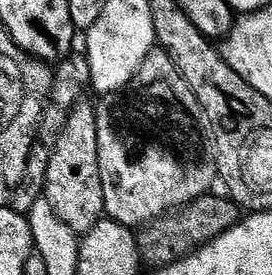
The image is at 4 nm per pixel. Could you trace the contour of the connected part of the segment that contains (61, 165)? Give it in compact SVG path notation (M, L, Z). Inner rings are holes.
M88 101L76 103L67 117L67 126L59 137L57 144L52 147L53 152L49 158L49 168L45 178L44 198L48 199L55 213L75 233L89 231L95 224L100 223L105 215L105 198L103 197L103 181L99 169L99 129L97 120L99 112Z

